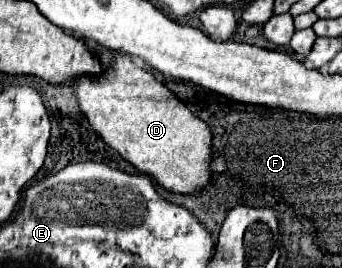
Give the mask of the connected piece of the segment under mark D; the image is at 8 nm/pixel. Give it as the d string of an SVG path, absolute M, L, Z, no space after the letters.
M95 49L95 55L99 57L103 65L103 73L99 75L79 75L73 79L73 91L79 101L81 113L87 117L91 129L109 145L113 147L125 161L129 161L135 169L139 169L145 175L155 177L155 181L173 193L193 193L195 189L201 189L205 183L209 183L211 169L211 131L209 127L195 117L187 105L171 93L163 83L159 83L153 73L137 67L129 55L121 51L109 51L109 49Z

